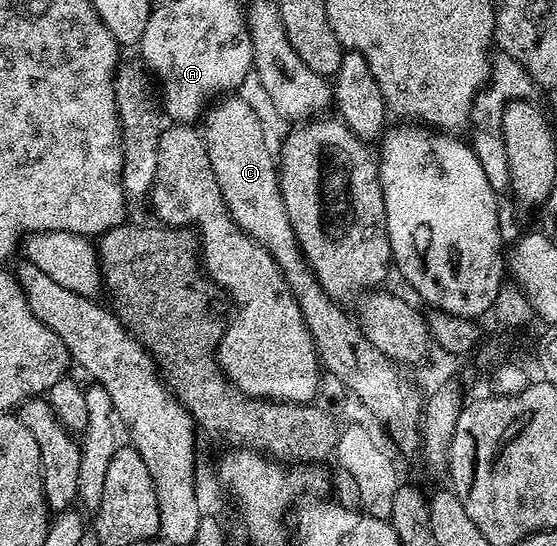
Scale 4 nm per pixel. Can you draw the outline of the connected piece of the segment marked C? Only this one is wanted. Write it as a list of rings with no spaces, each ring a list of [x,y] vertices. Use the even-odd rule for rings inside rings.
[[[227,95],[216,100],[208,108],[205,114],[207,129],[205,128],[205,140],[209,151],[209,163],[213,167],[213,175],[217,175],[217,187],[221,187],[221,195],[225,199],[227,209],[231,217],[249,234],[261,247],[265,247],[273,255],[273,259],[279,264],[279,270],[285,275],[293,295],[299,298],[301,315],[313,335],[315,349],[319,353],[322,368],[331,373],[387,428],[391,441],[403,453],[411,453],[421,445],[421,422],[424,414],[424,398],[419,398],[419,389],[402,373],[396,362],[390,361],[363,333],[362,328],[354,316],[351,317],[343,310],[344,306],[335,301],[321,287],[321,283],[315,278],[315,273],[304,257],[297,235],[293,231],[293,223],[289,223],[289,211],[285,211],[285,199],[279,186],[279,170],[277,157],[267,146],[267,133],[263,130],[263,121],[259,113],[243,97],[239,95]]]

